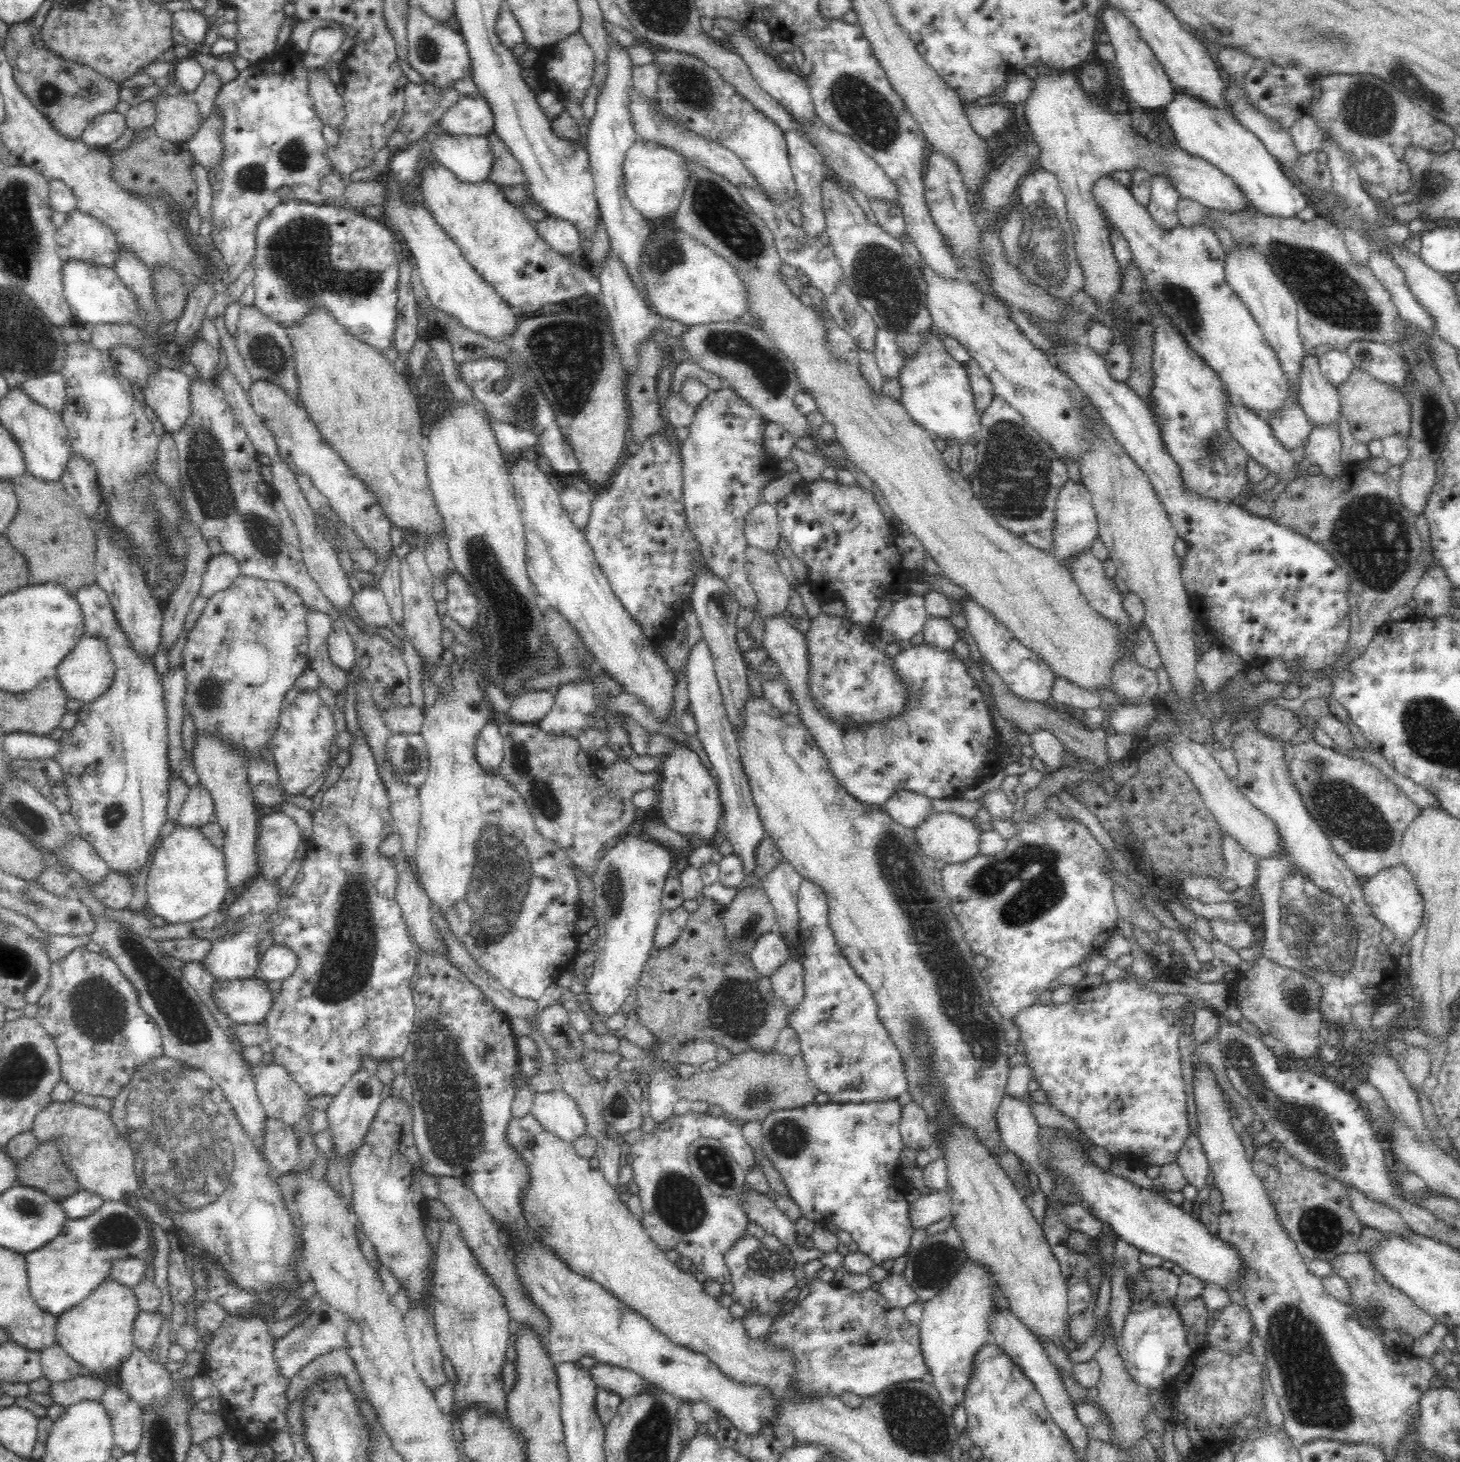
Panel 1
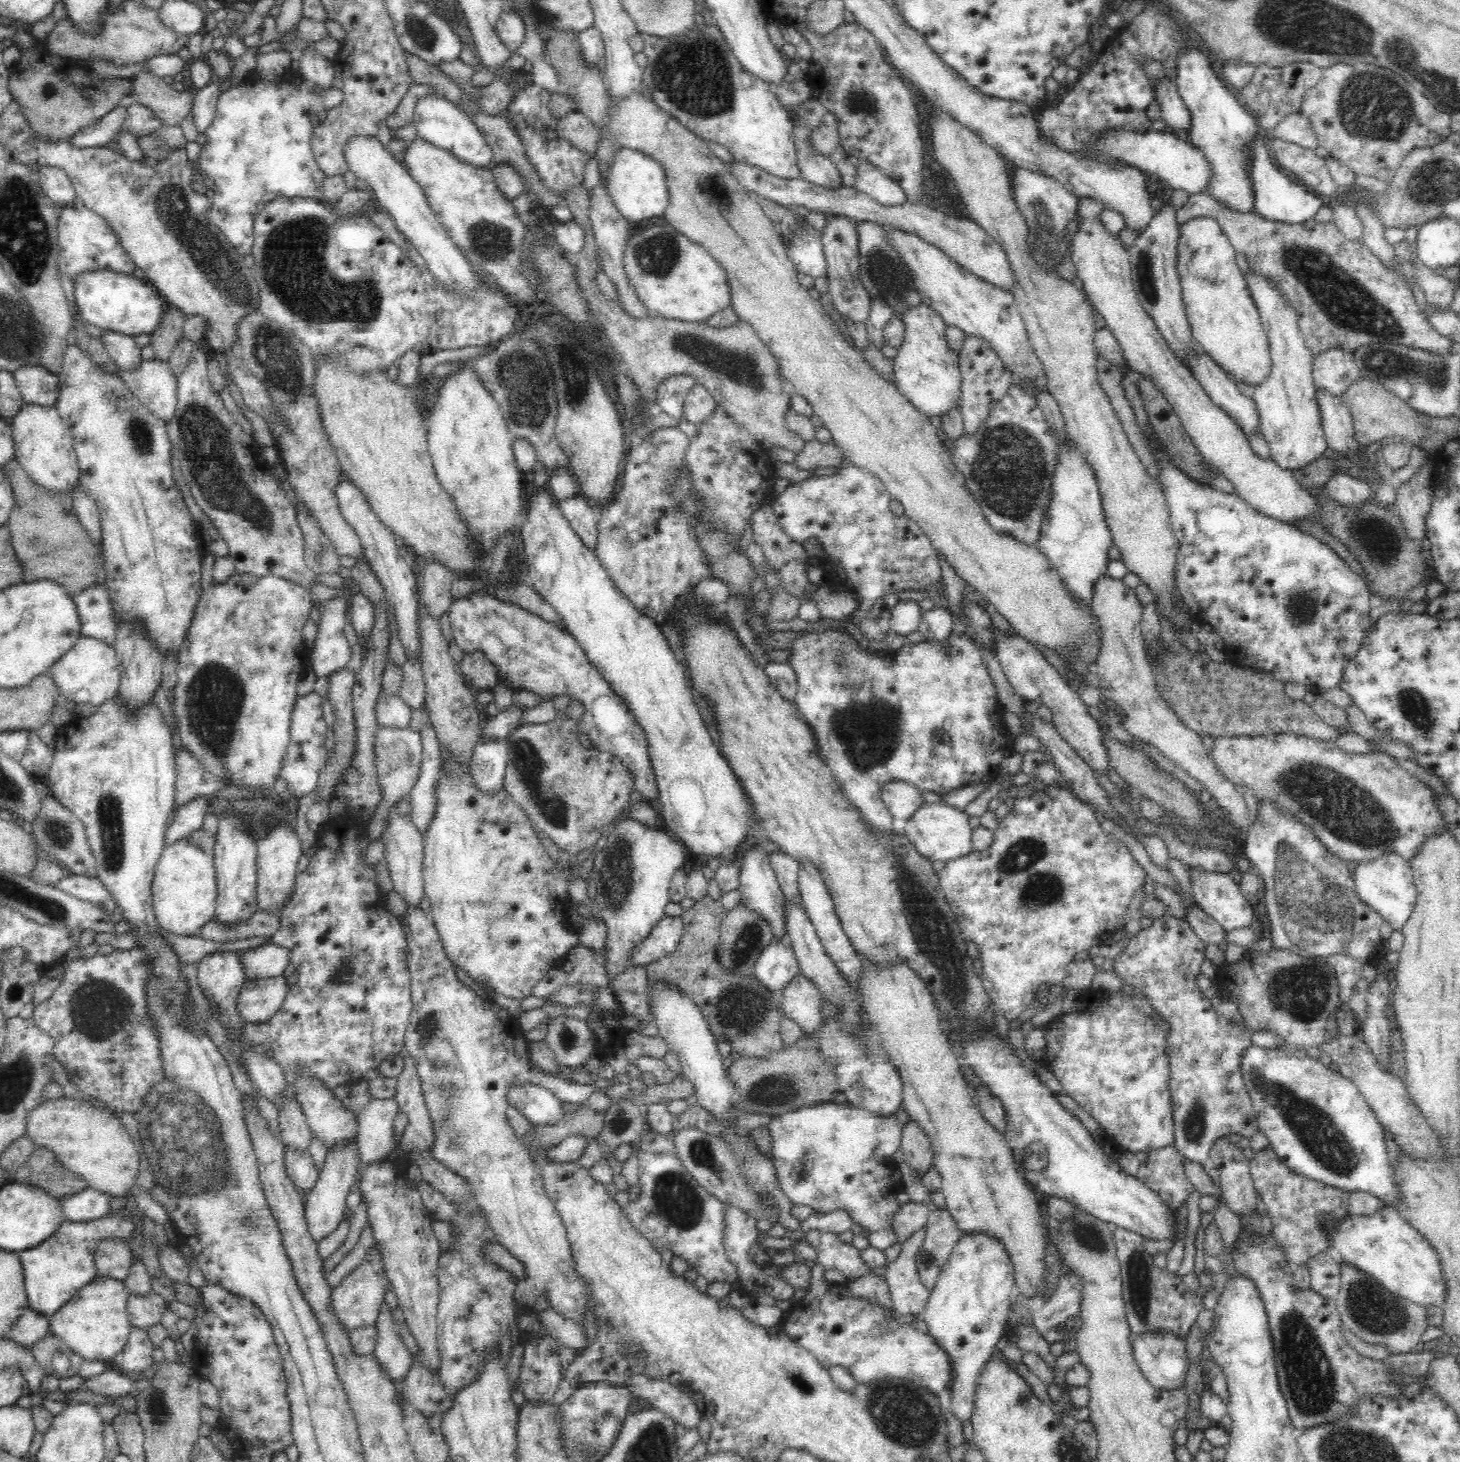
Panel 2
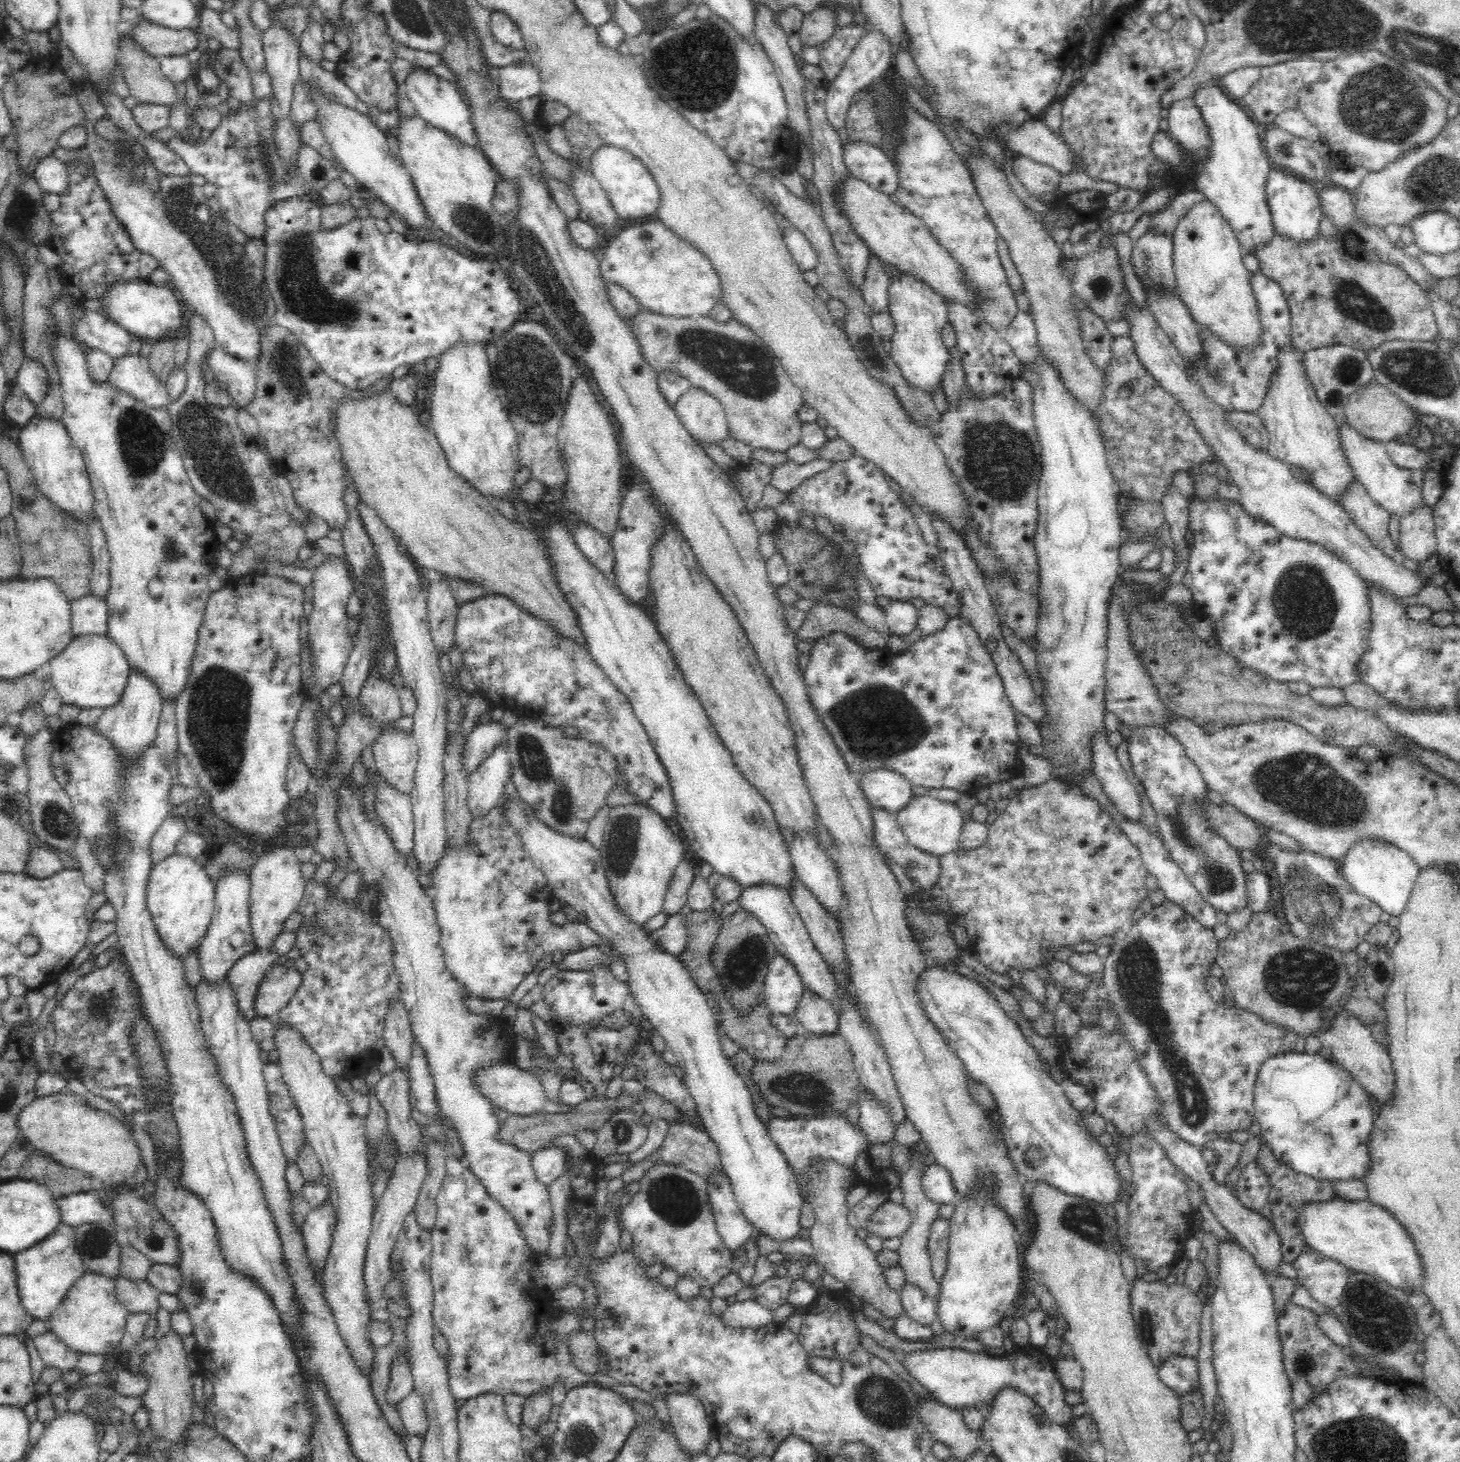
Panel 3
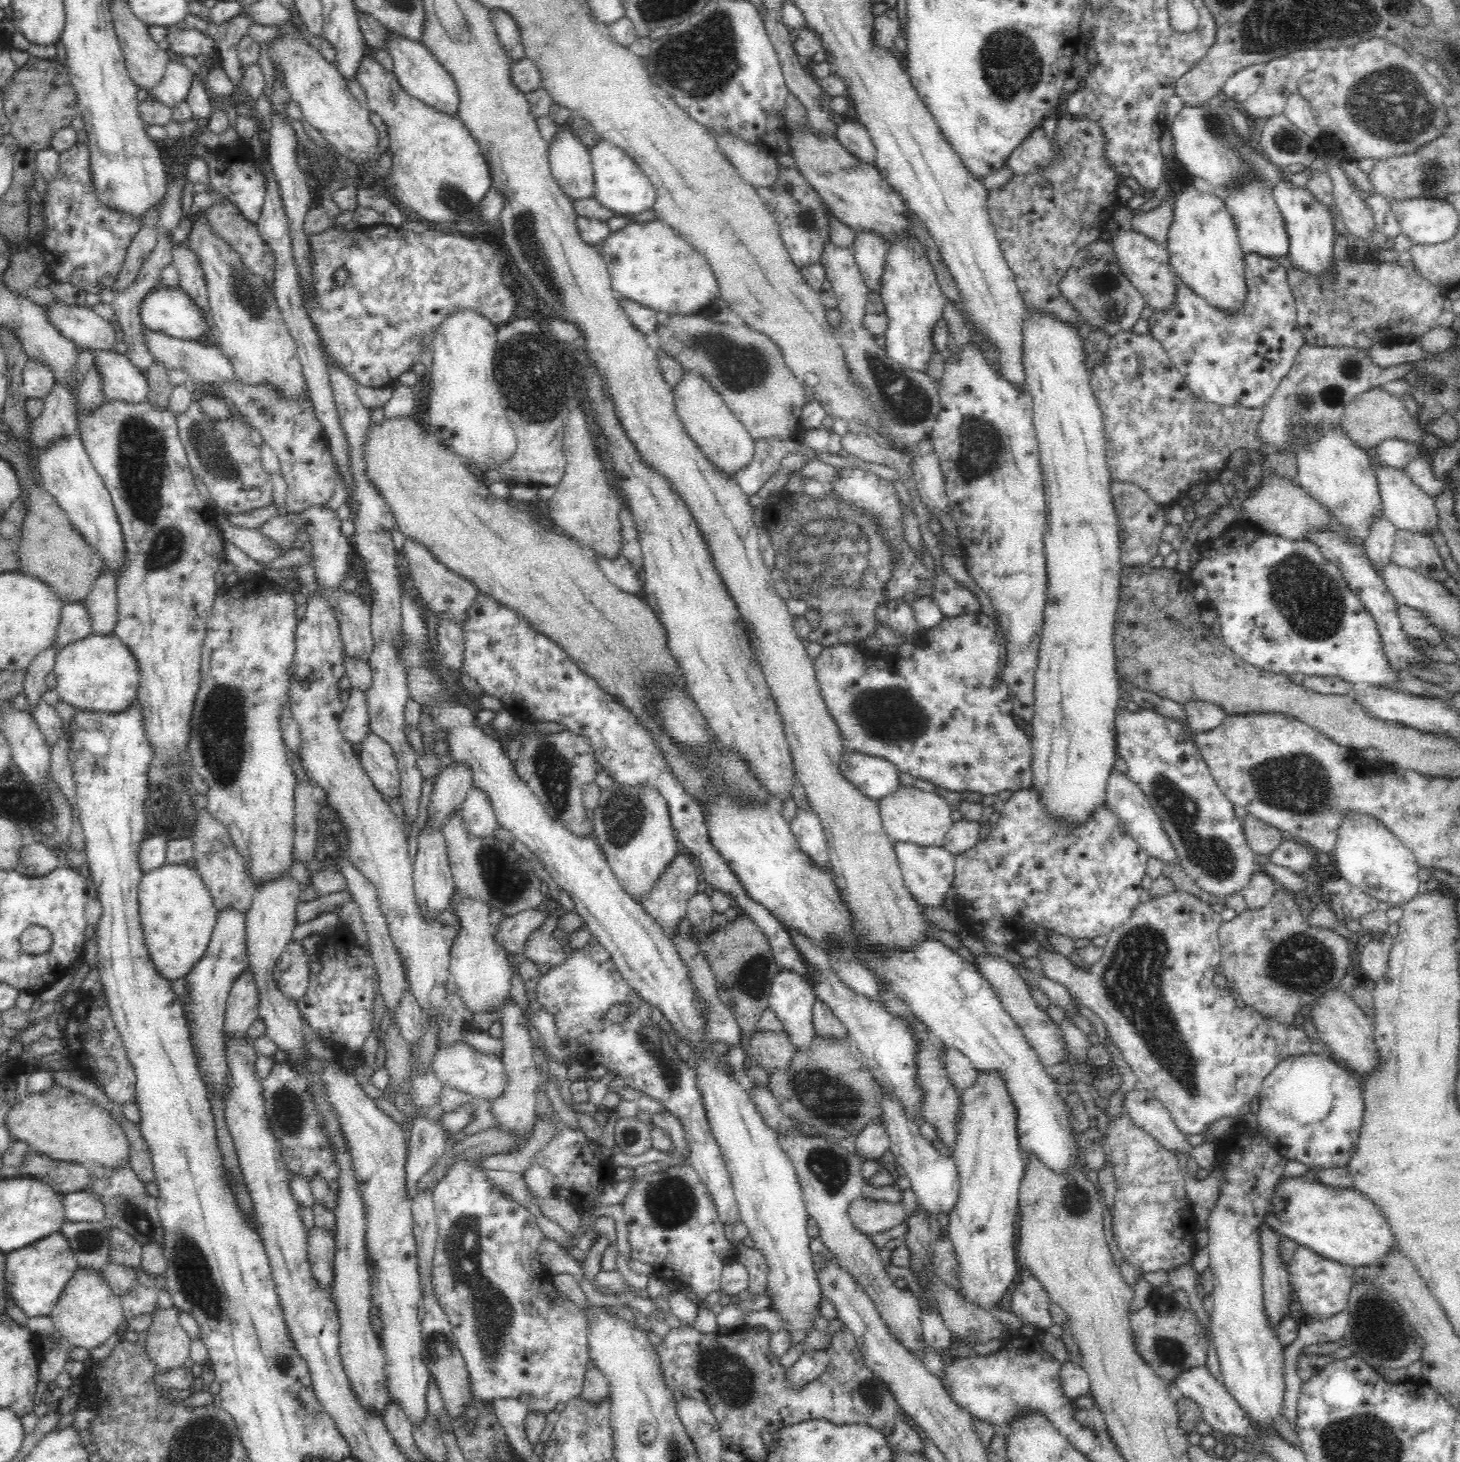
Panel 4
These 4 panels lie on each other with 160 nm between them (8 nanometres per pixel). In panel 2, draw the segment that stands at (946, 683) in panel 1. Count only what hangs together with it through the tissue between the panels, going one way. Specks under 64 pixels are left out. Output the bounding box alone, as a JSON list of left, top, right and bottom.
[784,629,1015,832]

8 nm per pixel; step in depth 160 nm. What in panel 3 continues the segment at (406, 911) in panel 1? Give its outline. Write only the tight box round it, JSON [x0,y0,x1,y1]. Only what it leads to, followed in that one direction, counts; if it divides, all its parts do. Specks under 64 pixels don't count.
[376,776,415,868]

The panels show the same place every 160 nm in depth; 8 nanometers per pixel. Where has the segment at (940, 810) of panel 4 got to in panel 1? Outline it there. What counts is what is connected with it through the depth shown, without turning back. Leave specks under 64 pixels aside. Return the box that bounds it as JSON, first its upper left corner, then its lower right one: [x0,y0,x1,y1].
[915,812,979,866]

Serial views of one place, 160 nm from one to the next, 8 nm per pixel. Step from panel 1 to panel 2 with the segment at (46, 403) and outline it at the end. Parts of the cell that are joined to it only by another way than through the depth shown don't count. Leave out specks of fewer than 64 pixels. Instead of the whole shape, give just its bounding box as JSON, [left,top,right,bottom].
[13,365,61,407]

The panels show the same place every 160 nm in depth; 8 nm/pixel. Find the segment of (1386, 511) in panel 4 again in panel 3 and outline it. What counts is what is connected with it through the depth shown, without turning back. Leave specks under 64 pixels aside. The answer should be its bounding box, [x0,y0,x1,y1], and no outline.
[1336,419,1428,516]

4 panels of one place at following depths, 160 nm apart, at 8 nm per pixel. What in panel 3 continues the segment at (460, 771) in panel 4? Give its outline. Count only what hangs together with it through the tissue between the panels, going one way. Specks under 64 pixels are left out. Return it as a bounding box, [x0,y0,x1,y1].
[464,718,507,773]

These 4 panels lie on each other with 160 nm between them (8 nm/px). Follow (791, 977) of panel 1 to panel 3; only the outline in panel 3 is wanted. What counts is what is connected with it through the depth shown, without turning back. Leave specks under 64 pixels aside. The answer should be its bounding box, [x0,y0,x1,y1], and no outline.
[794,986,838,1035]

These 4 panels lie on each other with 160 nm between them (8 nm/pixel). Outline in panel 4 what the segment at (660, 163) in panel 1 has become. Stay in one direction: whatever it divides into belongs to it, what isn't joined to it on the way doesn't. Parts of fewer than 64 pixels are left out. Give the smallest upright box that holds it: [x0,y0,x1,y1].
[589,139,656,214]

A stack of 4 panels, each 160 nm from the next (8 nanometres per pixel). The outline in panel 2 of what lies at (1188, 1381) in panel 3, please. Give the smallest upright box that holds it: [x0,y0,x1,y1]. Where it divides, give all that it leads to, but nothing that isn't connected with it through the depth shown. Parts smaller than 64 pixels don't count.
[1129,1330,1189,1391]

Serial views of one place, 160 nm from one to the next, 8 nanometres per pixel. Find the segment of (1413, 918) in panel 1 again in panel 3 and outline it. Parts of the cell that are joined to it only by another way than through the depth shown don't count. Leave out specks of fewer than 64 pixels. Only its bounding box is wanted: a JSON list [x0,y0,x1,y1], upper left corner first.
[1341,839,1420,916]

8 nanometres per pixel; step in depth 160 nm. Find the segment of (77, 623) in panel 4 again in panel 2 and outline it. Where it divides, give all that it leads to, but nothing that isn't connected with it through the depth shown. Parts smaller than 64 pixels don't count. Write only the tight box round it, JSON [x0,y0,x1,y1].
[72,584,116,647]

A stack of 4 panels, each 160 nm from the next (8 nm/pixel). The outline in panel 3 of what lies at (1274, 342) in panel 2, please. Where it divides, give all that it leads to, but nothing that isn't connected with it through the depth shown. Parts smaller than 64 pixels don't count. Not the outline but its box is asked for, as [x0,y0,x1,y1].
[1256,344,1355,501]

